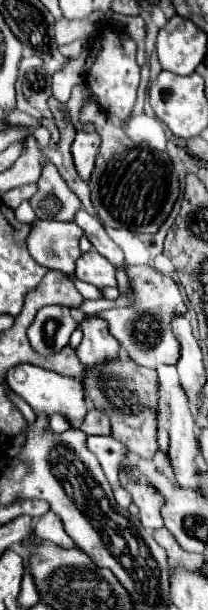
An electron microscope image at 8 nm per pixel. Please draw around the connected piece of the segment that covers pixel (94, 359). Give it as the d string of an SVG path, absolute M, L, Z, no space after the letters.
M84 315L80 321L80 329L84 331L84 339L78 345L78 357L86 367L92 367L104 359L118 357L118 341L112 339L108 331L108 323L98 315Z

